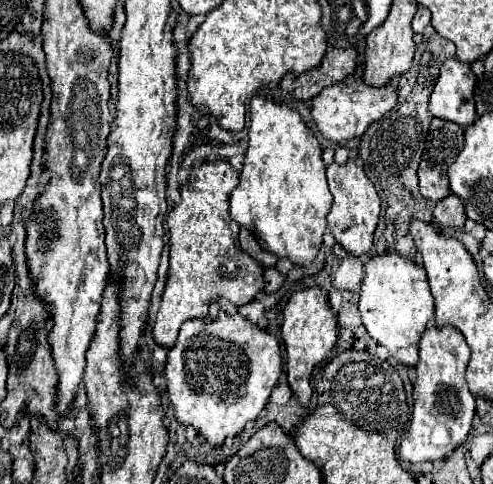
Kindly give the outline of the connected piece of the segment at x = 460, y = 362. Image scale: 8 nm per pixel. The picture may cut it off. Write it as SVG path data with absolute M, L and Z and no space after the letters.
M429 325L423 331L423 337L419 341L419 361L415 365L417 379L413 383L411 425L399 445L399 455L403 461L425 463L425 461L435 461L435 459L447 459L455 451L455 447L467 439L467 435L471 431L473 417L475 417L475 397L471 395L467 381L465 381L467 363L469 363L469 347L467 347L465 337L461 335L459 329L455 329L451 325L443 325L443 327Z

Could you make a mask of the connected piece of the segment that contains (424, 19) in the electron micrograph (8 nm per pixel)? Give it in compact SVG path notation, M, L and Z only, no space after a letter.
M419 5L417 13L415 13L415 17L413 17L413 31L415 31L415 33L423 33L427 25L429 25L429 11L427 11L423 5Z

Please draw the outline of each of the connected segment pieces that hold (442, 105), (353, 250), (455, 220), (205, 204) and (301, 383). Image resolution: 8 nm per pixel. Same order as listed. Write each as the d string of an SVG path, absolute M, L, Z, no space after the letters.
M449 59L441 65L441 75L431 93L429 111L433 117L453 121L461 127L473 125L475 117L475 73L467 63Z
M361 157L347 161L345 165L337 165L335 161L327 167L327 181L329 181L329 191L333 195L333 205L329 211L329 229L333 231L335 239L343 245L343 249L351 255L363 255L369 253L373 245L373 233L377 229L379 221L379 211L381 211L381 201L377 195L375 185L369 181L363 169Z
M451 193L437 203L437 207L433 209L433 217L441 229L463 229L463 223L467 219L465 205L463 201L459 201L459 197L455 197L455 193Z
M223 159L207 161L191 169L189 181L181 185L181 201L167 217L171 265L163 291L163 301L153 325L159 345L171 349L181 325L193 317L207 317L209 305L219 297L241 307L261 295L265 287L265 267L247 253L241 253L231 231L229 195L239 183L239 173Z
M307 287L307 289L295 291L289 297L283 313L285 313L285 319L281 325L281 335L285 341L285 353L287 353L289 385L295 393L295 397L299 399L299 403L307 405L309 397L311 397L309 377L313 373L313 367L331 353L331 349L337 341L337 329L339 329L337 317L331 311L329 299L321 287Z

